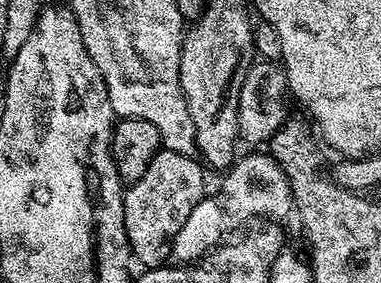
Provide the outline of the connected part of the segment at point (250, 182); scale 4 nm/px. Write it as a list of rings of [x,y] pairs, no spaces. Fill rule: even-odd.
[[[269,153],[246,155],[243,159],[241,156],[234,166],[221,176],[221,179],[222,188],[215,195],[213,192],[209,197],[201,199],[196,209],[192,209],[192,217],[184,221],[184,229],[176,233],[172,252],[175,264],[193,265],[205,259],[223,240],[241,232],[250,225],[245,223],[250,223],[253,219],[282,221],[278,219],[284,218],[288,213],[291,214],[294,194],[290,182],[284,169],[280,169],[280,165]],[[233,231],[238,232],[233,233]]]

